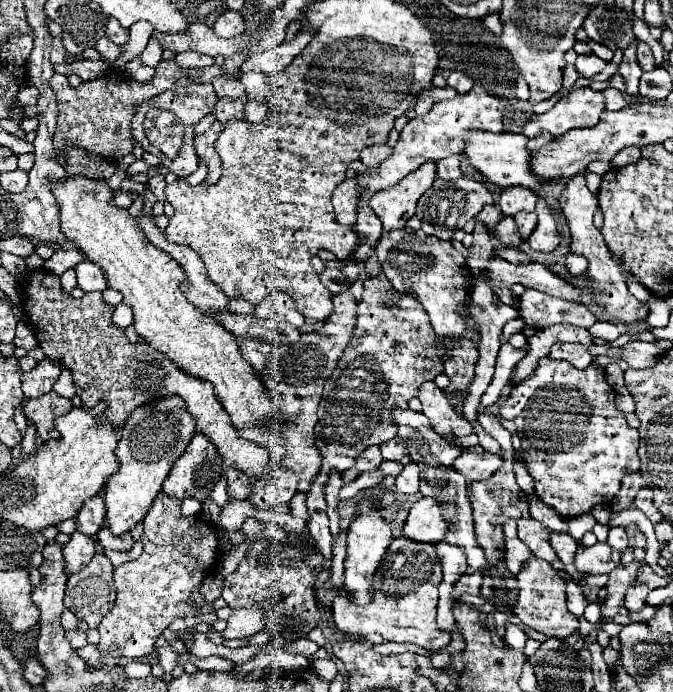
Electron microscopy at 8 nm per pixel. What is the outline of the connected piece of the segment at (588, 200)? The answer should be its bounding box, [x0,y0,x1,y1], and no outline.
[559,175,649,323]

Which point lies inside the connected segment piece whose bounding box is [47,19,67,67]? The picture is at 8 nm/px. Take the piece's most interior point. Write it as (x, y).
(58, 55)

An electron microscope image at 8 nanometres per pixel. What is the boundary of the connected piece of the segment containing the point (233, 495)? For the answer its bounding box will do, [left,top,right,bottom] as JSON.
[223,465,251,501]

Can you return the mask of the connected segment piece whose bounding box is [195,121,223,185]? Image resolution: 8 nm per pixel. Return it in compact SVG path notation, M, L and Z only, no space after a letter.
M215 121L203 135L199 135L197 139L195 139L195 149L197 149L197 155L207 163L207 177L205 177L205 183L207 185L213 185L213 183L217 183L219 181L219 177L221 177L221 161L219 161L219 155L217 155L217 151L215 151L215 139L217 139L217 135L221 133L221 127L223 127L223 123L219 123L219 121Z

